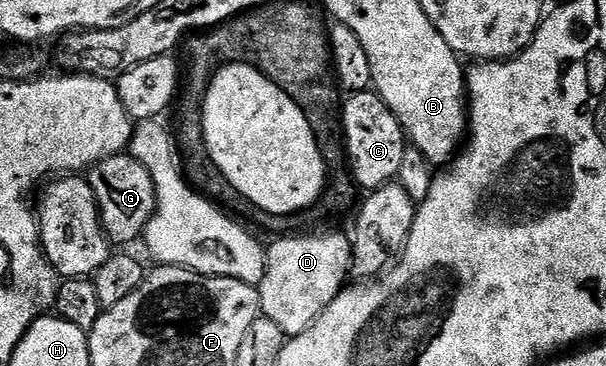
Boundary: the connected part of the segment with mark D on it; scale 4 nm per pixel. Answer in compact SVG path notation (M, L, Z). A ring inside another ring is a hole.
M311 233L306 235L283 235L265 249L267 266L263 281L257 288L262 316L273 319L277 327L288 338L301 335L321 314L337 299L337 295L348 284L349 274L352 272L351 243L352 238L343 233Z

